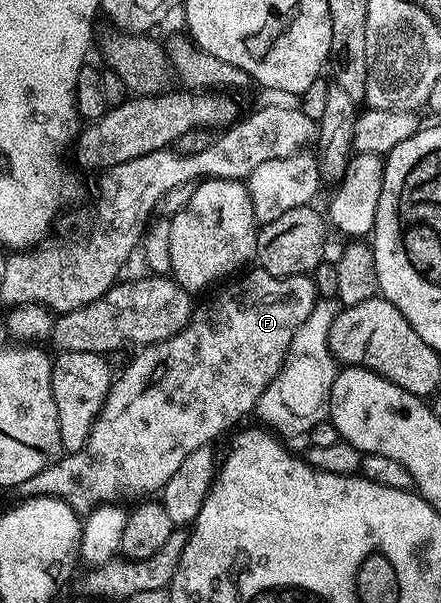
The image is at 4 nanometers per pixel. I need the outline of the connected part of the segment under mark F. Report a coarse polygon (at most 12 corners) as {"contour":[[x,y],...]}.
{"contour":[[228,282],[134,352],[87,446],[17,488],[158,492],[250,416],[317,302]]}

